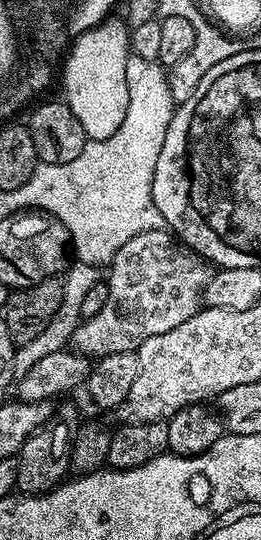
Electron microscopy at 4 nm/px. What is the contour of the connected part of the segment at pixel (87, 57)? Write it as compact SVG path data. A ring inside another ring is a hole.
M109 16L98 25L75 37L63 59L62 65L64 64L64 70L62 72L61 69L60 72L64 88L62 96L69 109L79 119L80 126L83 126L89 140L103 141L104 138L110 138L119 129L127 113L127 62L131 51L130 33L128 24L126 26L116 16Z

